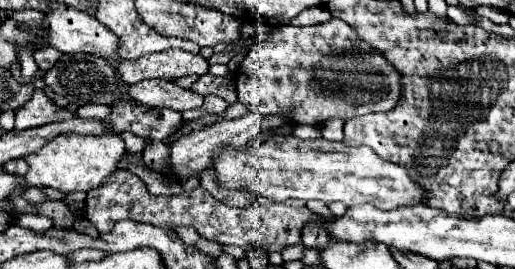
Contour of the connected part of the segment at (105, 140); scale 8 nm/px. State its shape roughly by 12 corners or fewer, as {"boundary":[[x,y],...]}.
{"boundary":[[63,133],[27,155],[31,187],[89,191],[125,155],[115,133]]}

